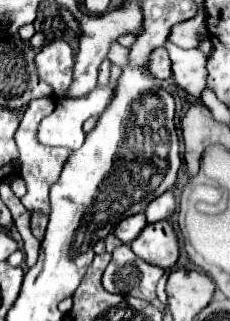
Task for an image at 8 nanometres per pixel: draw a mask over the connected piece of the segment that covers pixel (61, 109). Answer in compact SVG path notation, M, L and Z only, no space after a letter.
M97 85L89 95L81 99L59 99L55 111L47 115L37 129L37 141L41 145L79 149L83 145L83 123L89 115L101 115L109 99L113 97L113 85Z

